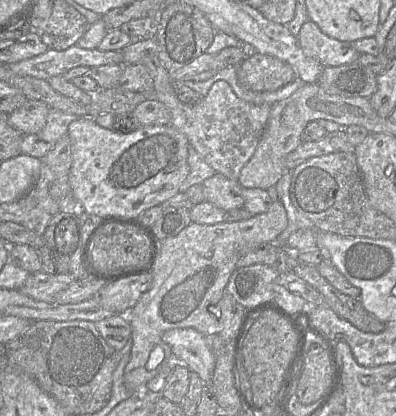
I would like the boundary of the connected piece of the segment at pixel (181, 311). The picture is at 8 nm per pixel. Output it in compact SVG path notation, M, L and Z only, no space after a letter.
M272 189L271 191L271 196L273 199L273 203L271 204L270 208L266 212L254 215L247 220L235 221L235 222L223 221L221 223L217 223L213 225L190 222L190 224L186 228L184 228L180 233L178 233L176 236L165 239L163 241L158 241L158 254L152 269L152 281L151 281L150 287L146 292L144 292L141 295L140 299L137 301L137 303L134 305L131 311L127 314L131 325L131 331L132 331L131 332L132 349L130 354L130 360L124 369L124 384L126 388L132 393L132 395L143 394L145 390L145 385L147 384L148 381L150 381L157 374L159 374L161 370L163 370L165 367L173 367L173 365L176 363L170 346L167 343L165 343L162 339L162 336L165 331L175 329L175 328L193 328L198 332L200 332L201 334L203 334L204 336L213 336L213 335L220 334L220 332L223 329L223 324L222 324L222 317L221 317L221 312L219 308L219 302L223 297L224 293L226 292L226 287L231 274L237 268L238 260L245 253L247 253L248 251L256 247L259 247L264 244L274 243L277 240L278 236L288 226L286 210L283 204L281 203L281 201L278 199L274 189Z

